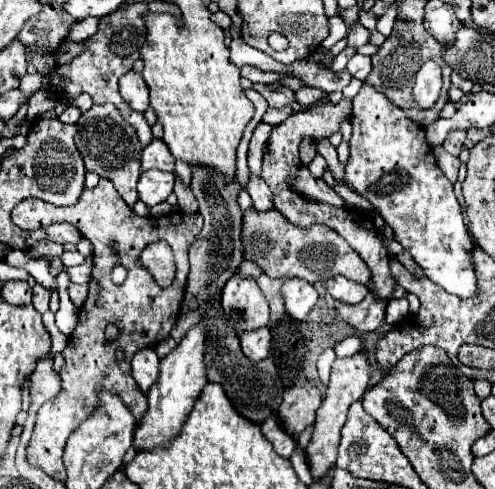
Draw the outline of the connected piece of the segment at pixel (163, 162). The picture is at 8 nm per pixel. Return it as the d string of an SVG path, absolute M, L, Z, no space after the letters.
M152 140L142 150L142 170L158 168L164 172L174 172L174 156L162 140Z

